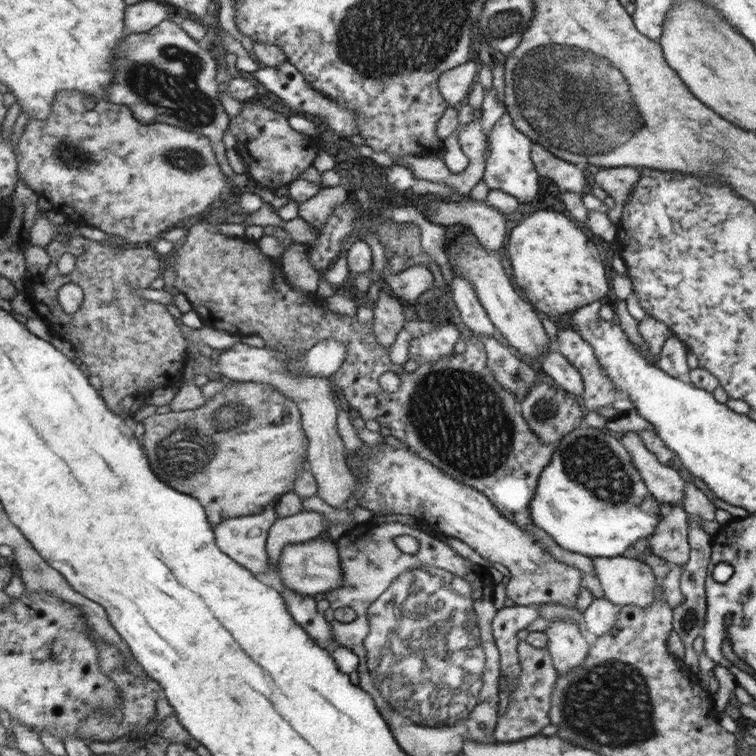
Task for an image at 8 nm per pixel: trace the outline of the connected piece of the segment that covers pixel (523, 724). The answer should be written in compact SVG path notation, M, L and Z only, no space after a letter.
M521 641L517 647L521 674L517 676L515 682L517 690L513 690L508 696L505 712L497 717L497 724L492 734L495 742L513 742L518 741L519 738L529 738L549 724L547 712L550 712L550 704L552 704L556 668L551 666L547 650L547 648L533 648L533 645L525 641Z

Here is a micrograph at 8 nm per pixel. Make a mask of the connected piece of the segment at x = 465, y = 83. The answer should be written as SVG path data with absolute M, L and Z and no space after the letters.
M472 61L465 62L460 64L460 66L445 71L439 78L441 96L444 96L444 99L451 106L461 102L467 96L469 88L473 84L475 74L479 73L477 72L477 66Z

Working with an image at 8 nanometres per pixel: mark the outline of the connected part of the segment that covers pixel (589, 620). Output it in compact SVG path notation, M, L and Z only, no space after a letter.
M604 597L594 598L582 613L582 621L587 635L599 637L612 630L620 612L620 605L605 600Z

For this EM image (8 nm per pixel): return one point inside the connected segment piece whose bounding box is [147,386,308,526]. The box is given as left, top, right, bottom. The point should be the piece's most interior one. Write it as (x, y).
(256, 451)

